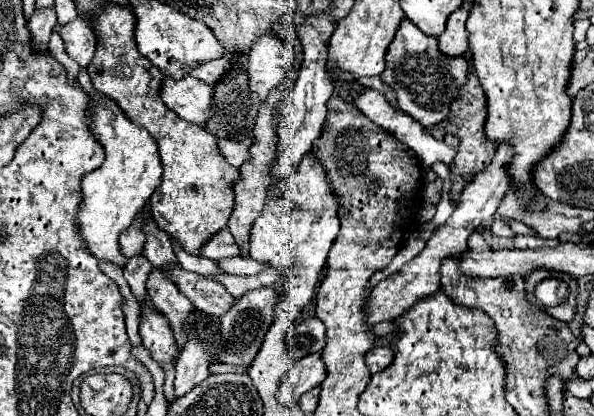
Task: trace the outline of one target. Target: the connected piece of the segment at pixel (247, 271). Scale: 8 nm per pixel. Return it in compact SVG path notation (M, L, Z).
M241 257L219 259L217 265L221 267L221 271L231 273L231 275L255 275L255 273L265 269L265 267L257 267L255 259L241 259Z

